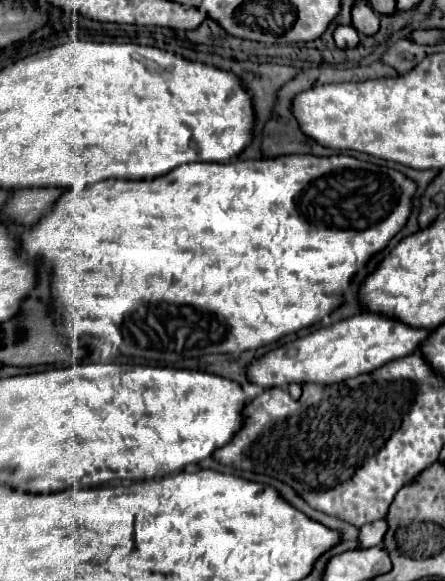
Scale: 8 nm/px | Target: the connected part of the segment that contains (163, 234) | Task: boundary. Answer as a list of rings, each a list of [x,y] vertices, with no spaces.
[[[282,155],[276,159],[254,161],[236,159],[228,163],[188,163],[148,181],[100,181],[96,185],[88,185],[88,189],[80,193],[68,189],[60,199],[56,199],[32,231],[28,231],[22,247],[30,257],[42,261],[50,269],[52,297],[56,307],[60,307],[66,317],[70,339],[90,335],[114,345],[122,355],[174,365],[206,353],[242,353],[258,349],[328,317],[340,305],[342,291],[350,285],[350,277],[356,275],[356,271],[364,267],[374,253],[382,251],[404,227],[410,215],[410,199],[414,191],[414,181],[404,177],[400,171],[372,169],[372,163],[350,155]]]

